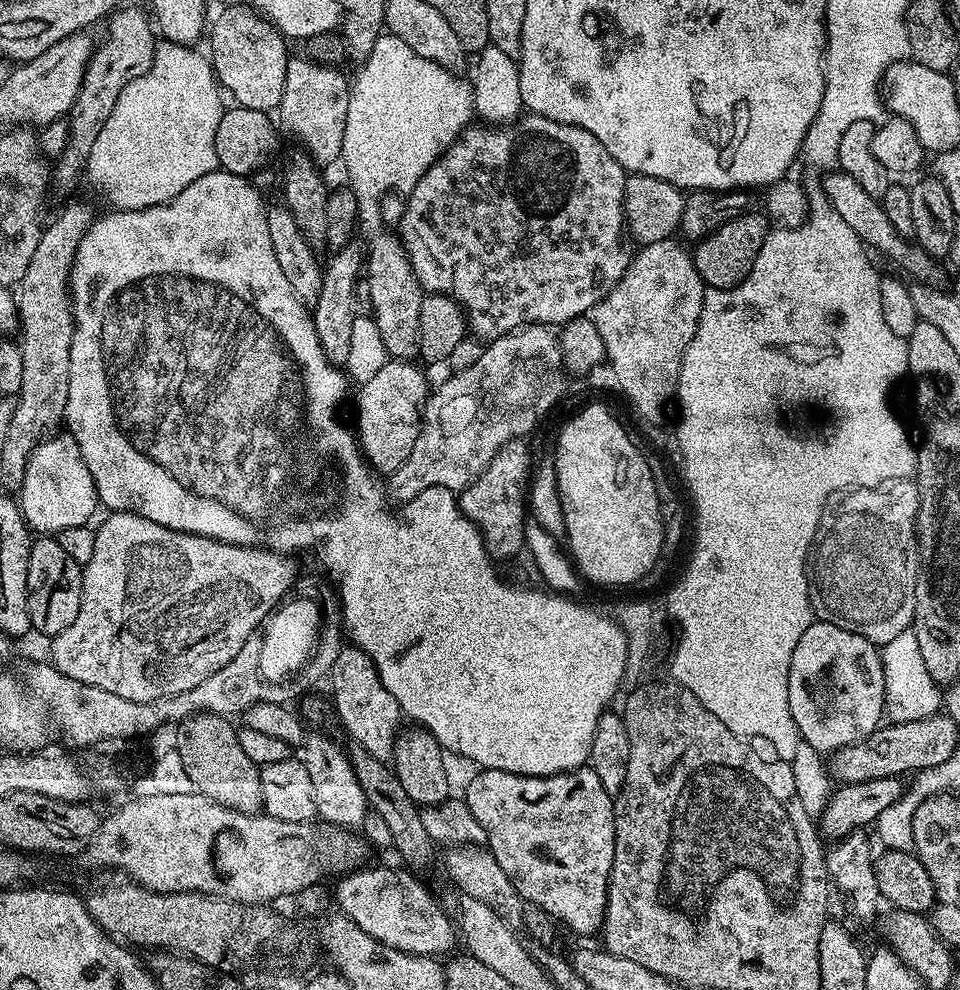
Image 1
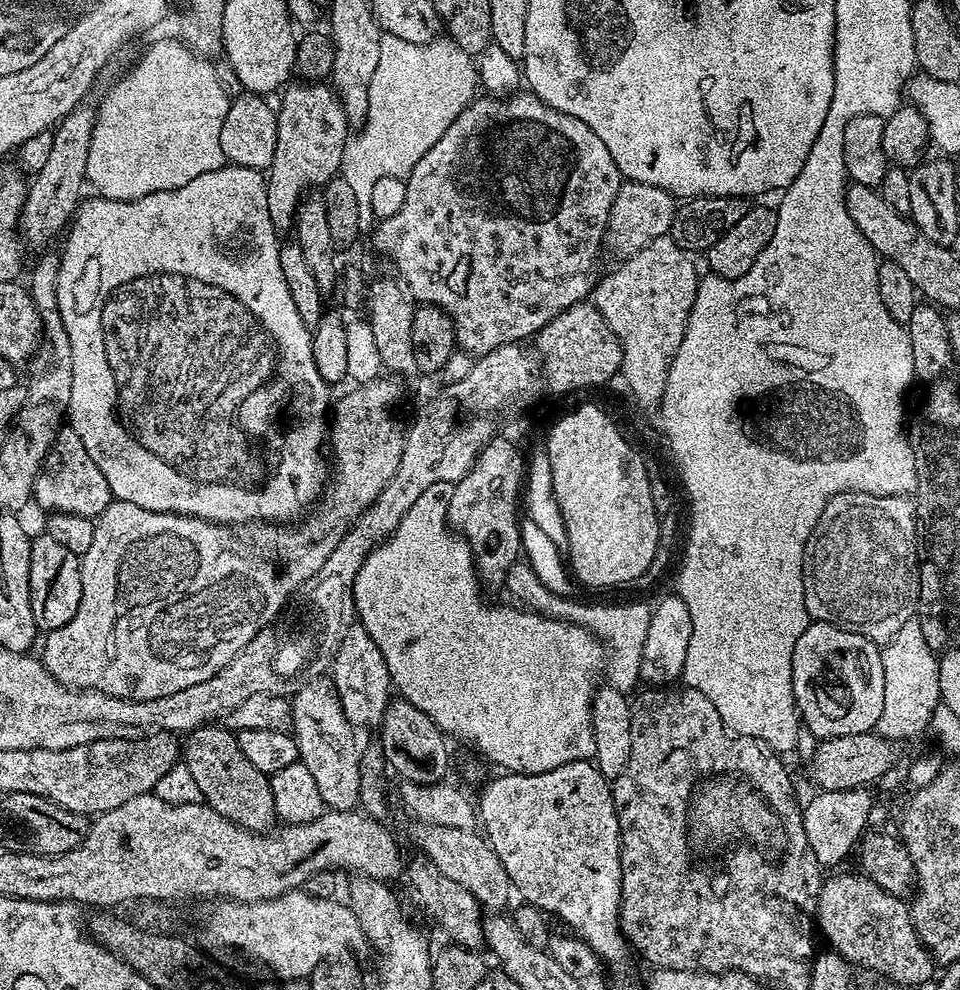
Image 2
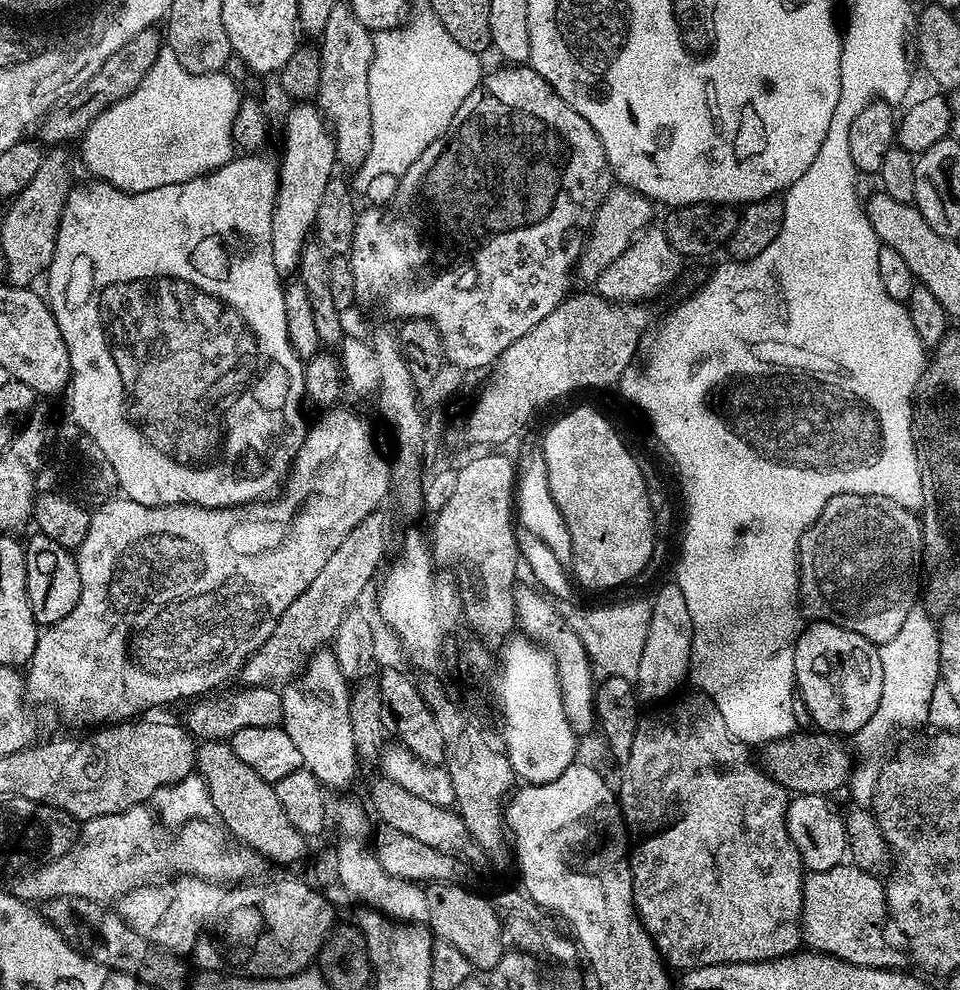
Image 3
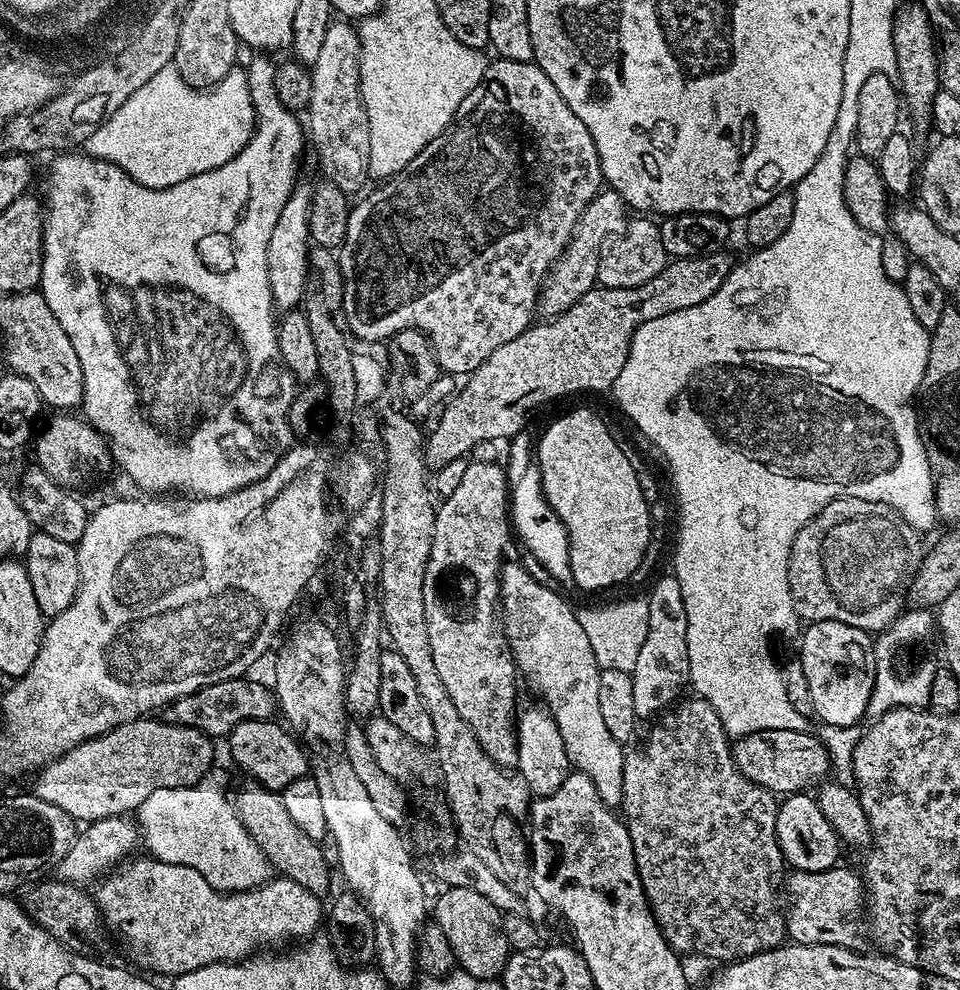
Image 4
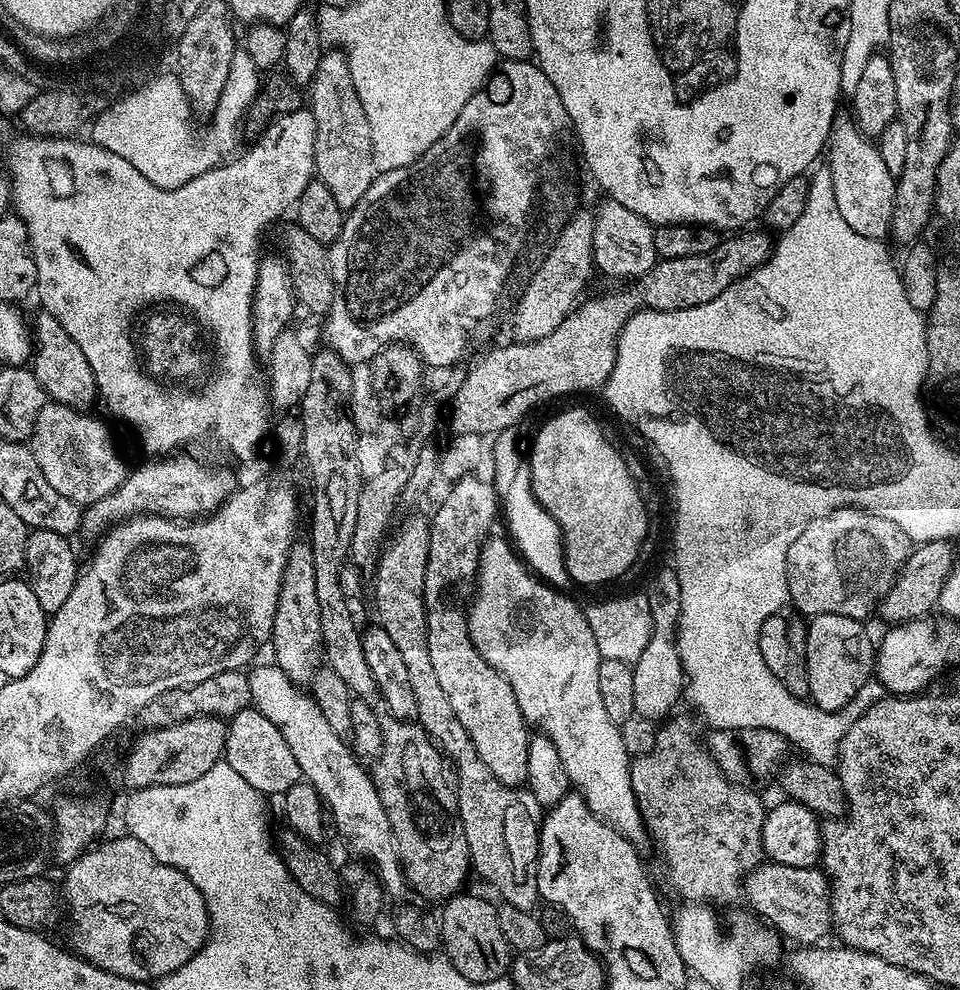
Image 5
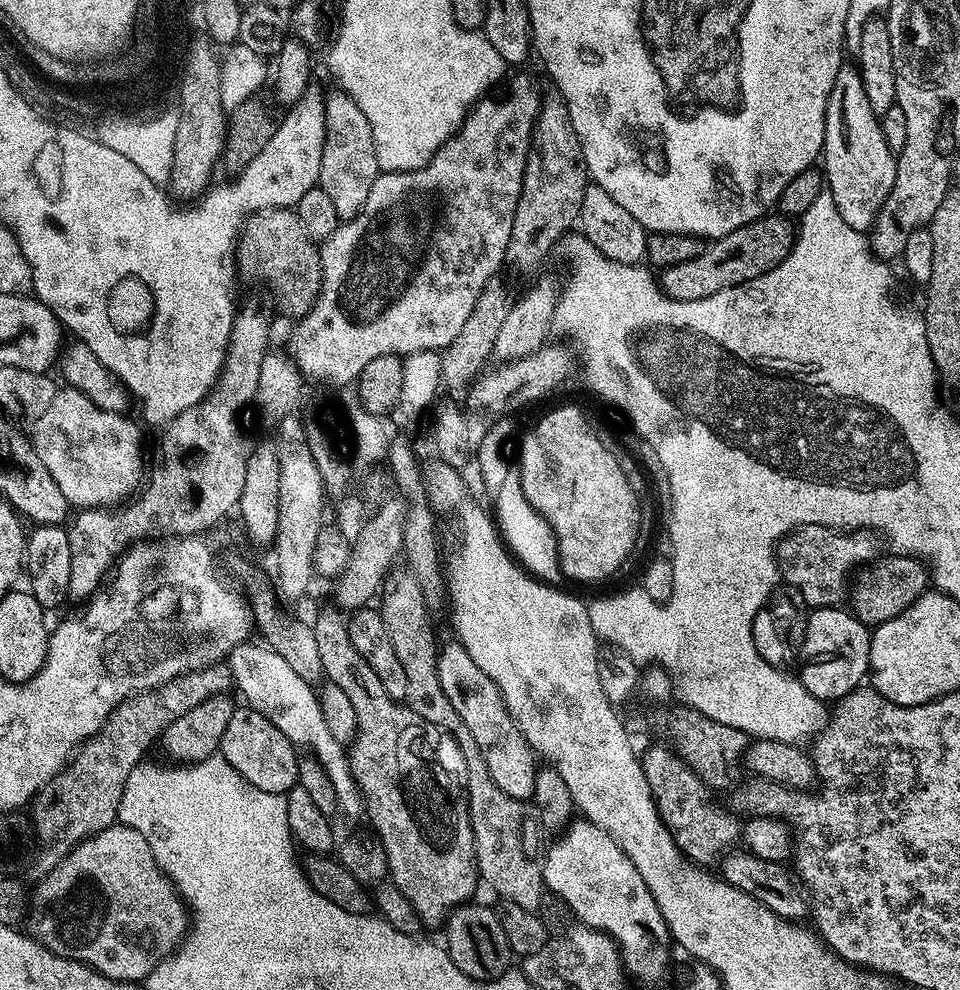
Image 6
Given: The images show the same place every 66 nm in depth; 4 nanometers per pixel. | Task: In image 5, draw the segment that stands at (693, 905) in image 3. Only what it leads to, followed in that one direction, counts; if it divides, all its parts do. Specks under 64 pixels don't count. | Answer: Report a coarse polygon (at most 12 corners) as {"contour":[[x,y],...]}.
{"contour":[[688,716],[630,782],[688,902],[740,900],[766,804],[730,782]]}

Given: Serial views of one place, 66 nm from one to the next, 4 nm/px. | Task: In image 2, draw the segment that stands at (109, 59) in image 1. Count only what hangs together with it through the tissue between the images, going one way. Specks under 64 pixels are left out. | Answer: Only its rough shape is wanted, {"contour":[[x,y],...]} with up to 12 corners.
{"contour":[[95,107],[75,108],[31,177],[18,229],[47,249],[85,195]]}

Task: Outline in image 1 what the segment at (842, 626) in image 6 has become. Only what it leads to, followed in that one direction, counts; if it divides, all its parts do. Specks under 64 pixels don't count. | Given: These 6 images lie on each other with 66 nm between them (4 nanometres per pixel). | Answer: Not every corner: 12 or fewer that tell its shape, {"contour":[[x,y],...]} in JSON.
{"contour":[[814,622],[790,658],[790,714],[821,754],[886,716],[881,653]]}

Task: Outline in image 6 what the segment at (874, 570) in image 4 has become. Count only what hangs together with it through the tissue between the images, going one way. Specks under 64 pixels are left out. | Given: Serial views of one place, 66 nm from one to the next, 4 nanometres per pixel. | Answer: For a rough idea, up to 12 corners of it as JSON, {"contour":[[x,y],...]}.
{"contour":[[820,524],[776,545],[783,583],[809,609],[843,605],[877,559],[868,530]]}

